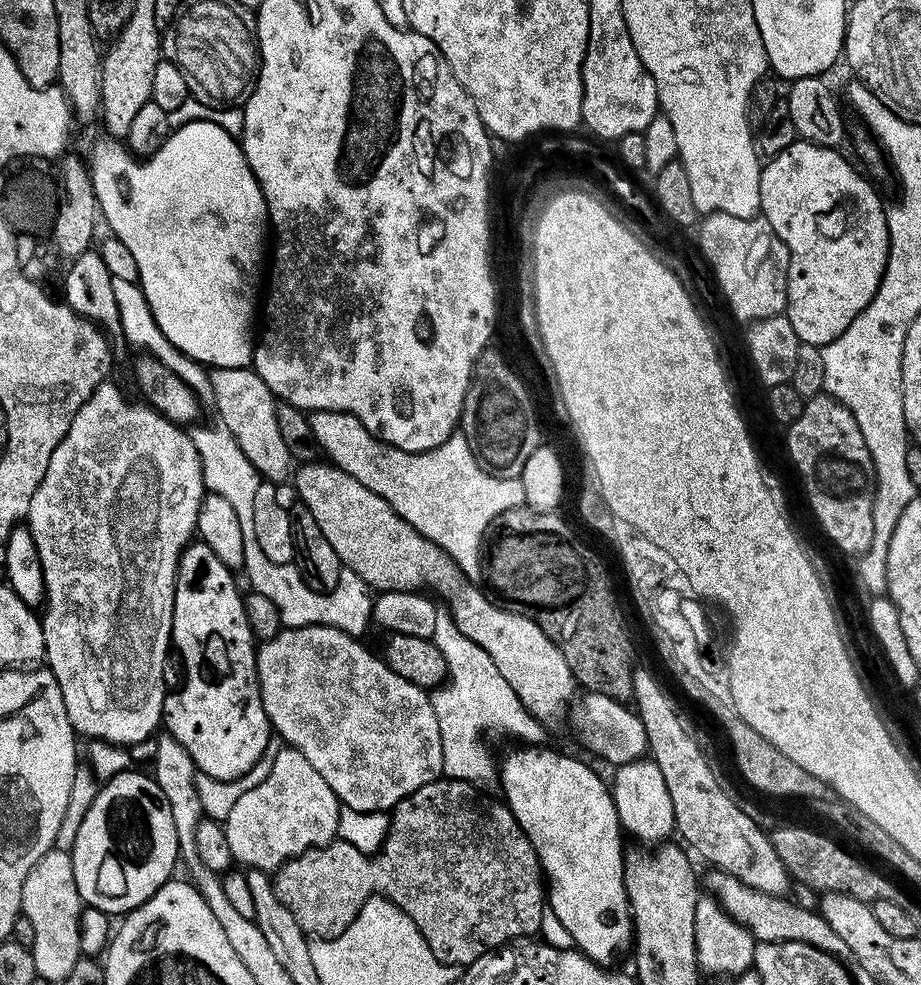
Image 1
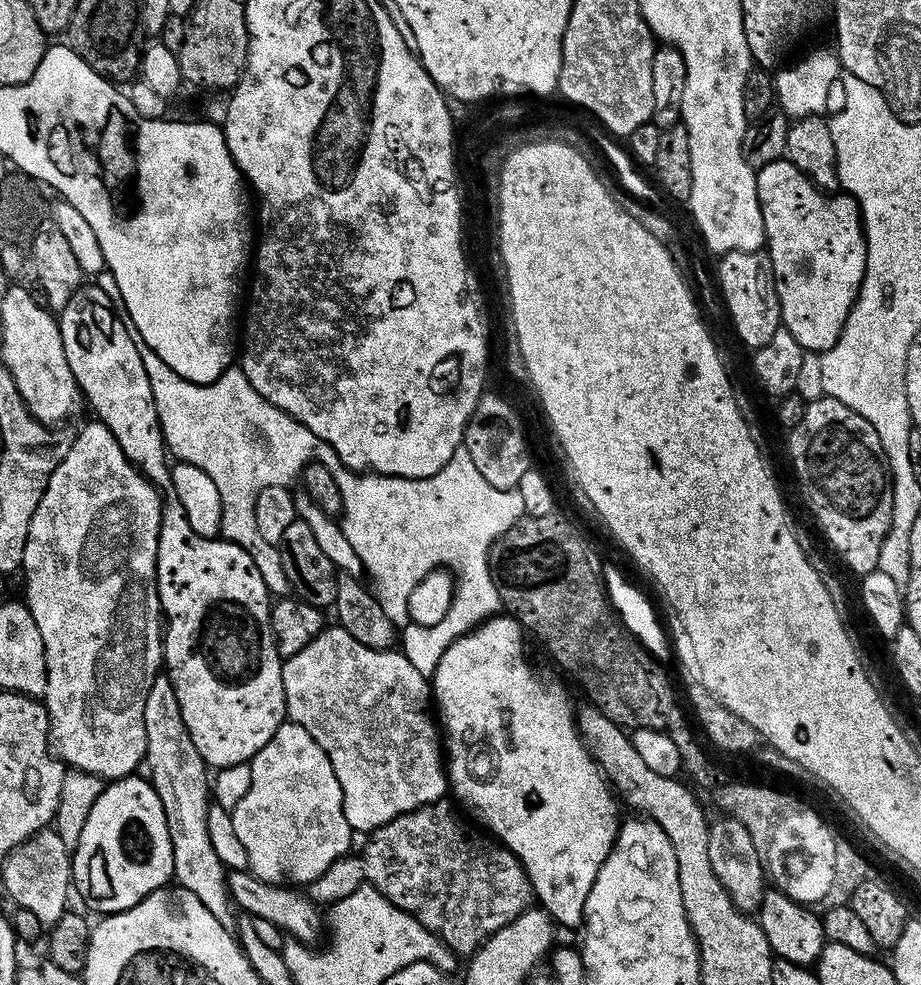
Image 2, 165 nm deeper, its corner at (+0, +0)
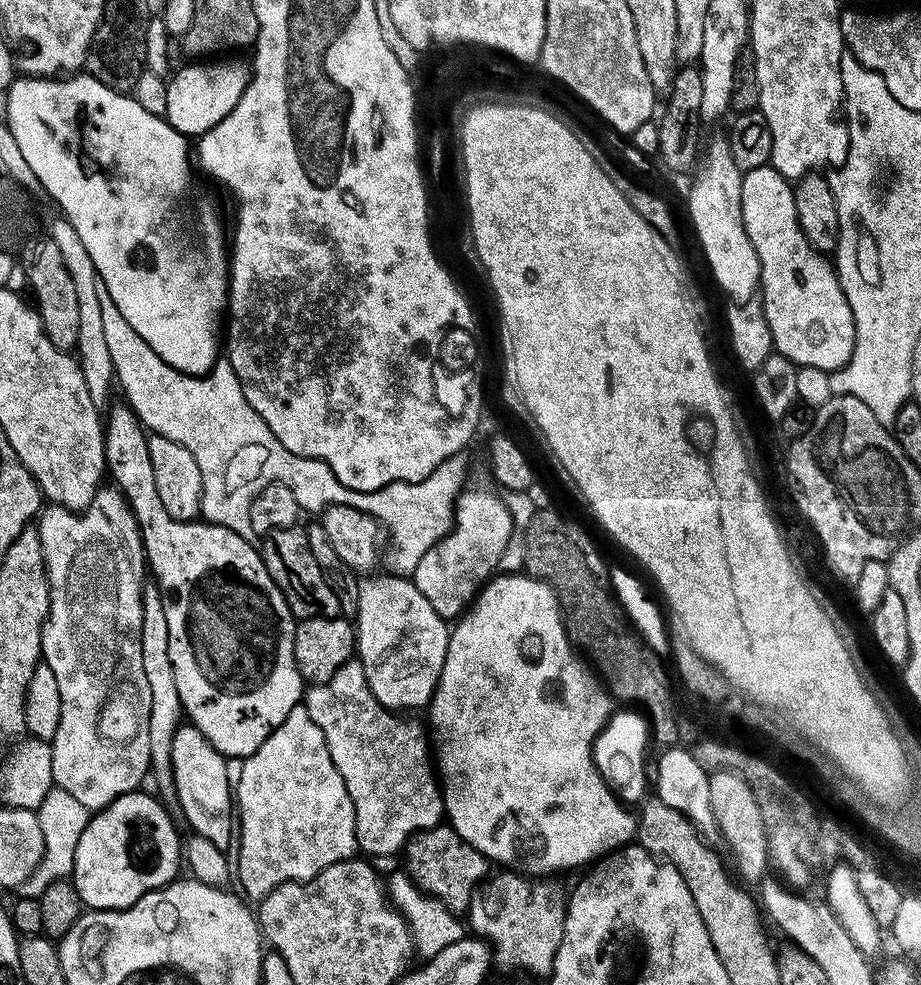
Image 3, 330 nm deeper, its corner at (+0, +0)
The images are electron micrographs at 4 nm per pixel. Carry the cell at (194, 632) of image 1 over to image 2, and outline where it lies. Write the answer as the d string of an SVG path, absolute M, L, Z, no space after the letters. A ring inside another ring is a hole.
M85 283L74 294L74 298L70 298L70 302L66 302L66 306L59 309L58 323L62 334L62 350L66 350L66 362L74 374L76 385L80 387L81 397L85 401L88 399L89 406L96 411L95 419L99 423L105 424L110 430L110 434L114 434L118 446L122 446L122 452L126 454L128 461L140 472L143 472L144 477L154 487L160 489L163 496L164 509L162 510L158 558L156 559L156 593L160 595L160 611L166 621L166 627L162 632L164 646L162 664L166 669L169 682L174 686L174 694L178 694L178 706L182 710L182 722L186 722L186 730L190 730L190 738L194 738L194 746L198 746L198 754L202 754L204 763L208 765L209 769L219 770L233 767L236 764L247 764L252 757L258 754L258 750L262 750L262 746L266 746L266 742L270 742L270 738L286 720L284 691L282 690L282 658L278 654L278 646L270 626L273 601L270 599L266 582L262 582L262 574L258 574L258 566L254 566L254 558L250 558L250 554L246 554L246 550L242 550L242 546L231 544L229 540L223 538L207 540L201 536L196 536L194 530L190 530L190 522L178 502L176 491L172 489L172 470L169 461L164 461L166 437L164 431L160 429L160 419L154 402L154 390L150 386L150 374L146 374L146 366L142 366L142 348L137 337L130 334L125 317L118 311L117 301L112 300L110 294L106 294L106 290L100 288L99 283Z

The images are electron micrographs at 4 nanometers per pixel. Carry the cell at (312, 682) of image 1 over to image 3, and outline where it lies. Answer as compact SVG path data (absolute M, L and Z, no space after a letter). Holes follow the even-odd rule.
M359 659L347 660L328 684L311 685L306 707L322 730L330 758L346 782L350 802L354 802L356 847L361 853L392 856L397 851L397 855L417 832L434 828L445 819L444 793L434 771L425 725L399 720L395 711L382 708L368 690Z

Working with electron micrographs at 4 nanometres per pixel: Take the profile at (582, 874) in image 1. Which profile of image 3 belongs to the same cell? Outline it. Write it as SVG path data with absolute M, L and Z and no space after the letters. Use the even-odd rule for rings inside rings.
M527 574L493 575L492 579L477 592L476 599L455 621L451 629L446 662L442 666L436 693L432 695L432 703L427 705L427 712L429 720L427 723L434 737L434 752L438 757L438 780L444 793L447 823L471 848L476 848L483 856L487 856L489 861L496 863L497 860L502 864L500 866L519 870L530 877L548 878L556 874L552 872L568 872L571 868L580 867L583 869L607 856L609 852L617 851L633 843L638 832L637 817L627 812L629 809L608 787L602 774L596 768L593 756L593 744L614 712L614 701L608 689L594 675L593 669L574 651L568 632L564 628L559 599L549 584Z

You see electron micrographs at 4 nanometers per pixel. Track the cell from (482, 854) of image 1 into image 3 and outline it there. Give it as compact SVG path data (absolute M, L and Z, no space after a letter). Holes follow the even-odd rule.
M441 822L425 832L417 832L403 849L402 857L408 865L406 871L412 883L421 892L440 900L451 912L467 913L472 896L489 875L490 861L476 848L471 848L453 828Z

